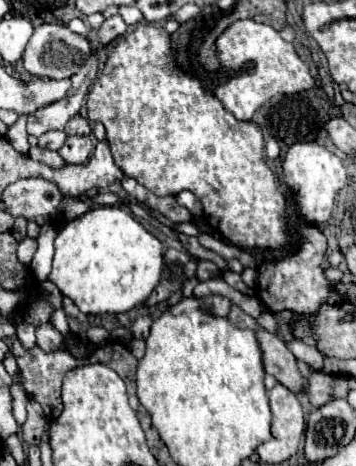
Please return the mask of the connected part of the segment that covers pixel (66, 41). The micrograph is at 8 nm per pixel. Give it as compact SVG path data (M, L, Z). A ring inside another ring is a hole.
M50 23L50 25L40 25L34 29L34 35L30 37L30 43L26 45L26 51L22 55L22 63L32 77L66 79L80 69L80 65L88 59L90 53L92 53L92 45L88 39L72 33L66 25Z

